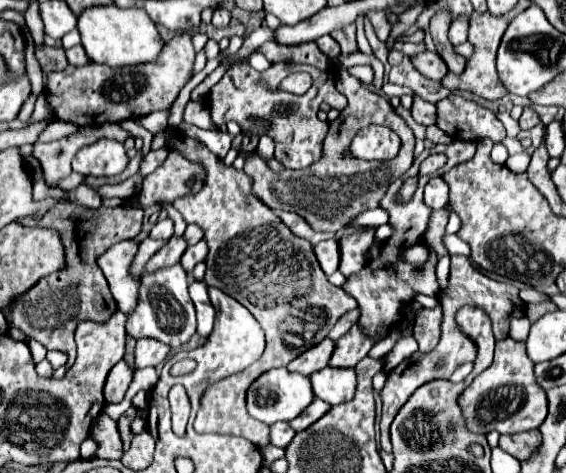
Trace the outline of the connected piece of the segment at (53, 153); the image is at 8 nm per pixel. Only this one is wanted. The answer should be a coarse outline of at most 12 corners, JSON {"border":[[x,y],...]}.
{"border":[[120,123],[78,127],[76,133],[34,143],[50,189],[72,173],[78,149],[98,139],[132,137]]}

